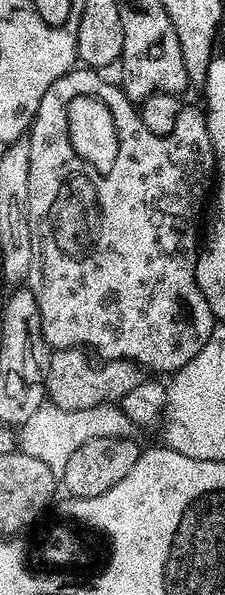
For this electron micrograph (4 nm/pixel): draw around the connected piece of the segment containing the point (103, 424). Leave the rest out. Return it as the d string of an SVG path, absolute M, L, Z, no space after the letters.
M44 402L37 414L33 414L33 418L26 420L18 429L17 444L22 452L33 458L41 458L41 462L45 462L49 470L61 474L71 455L76 450L81 450L85 442L93 442L93 438L127 438L132 435L131 431L132 422L118 403L108 402L89 410L65 410Z

